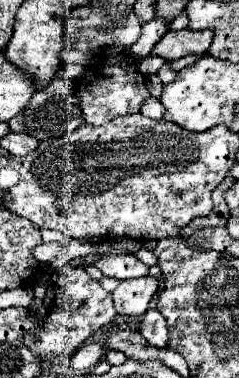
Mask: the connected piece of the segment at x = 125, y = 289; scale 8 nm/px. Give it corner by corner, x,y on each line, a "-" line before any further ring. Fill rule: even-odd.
155,277
127,279
113,291
115,311
119,315
143,315
149,309
151,297
157,293
159,281

